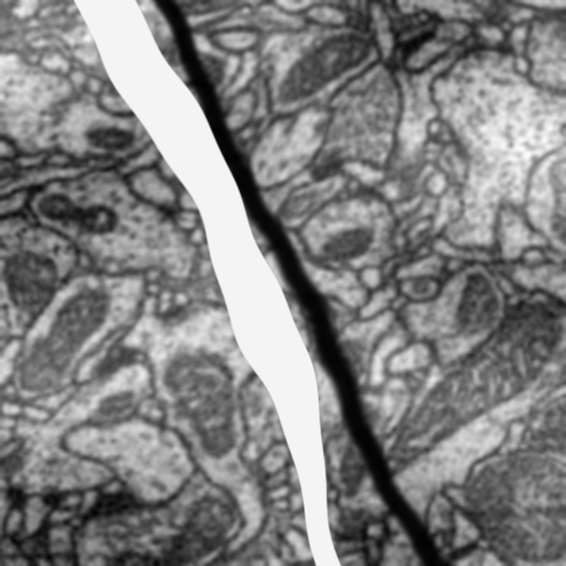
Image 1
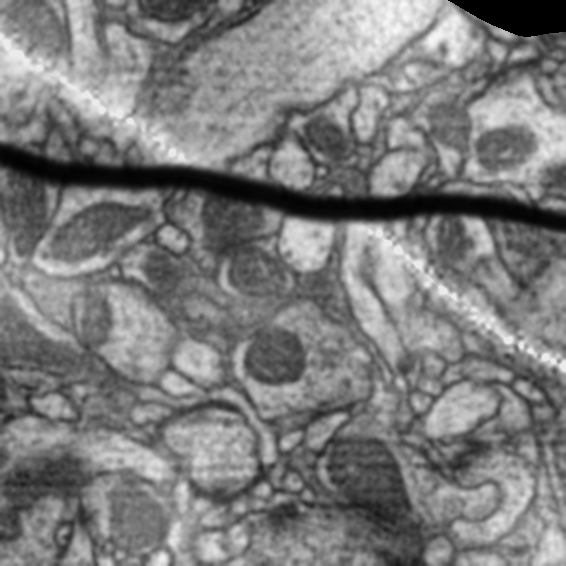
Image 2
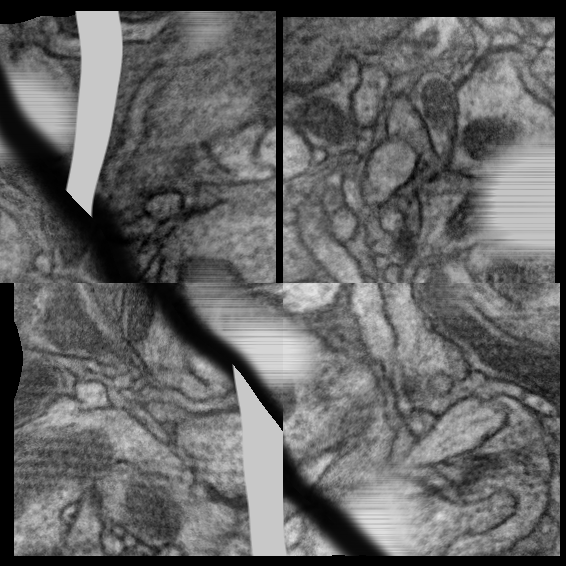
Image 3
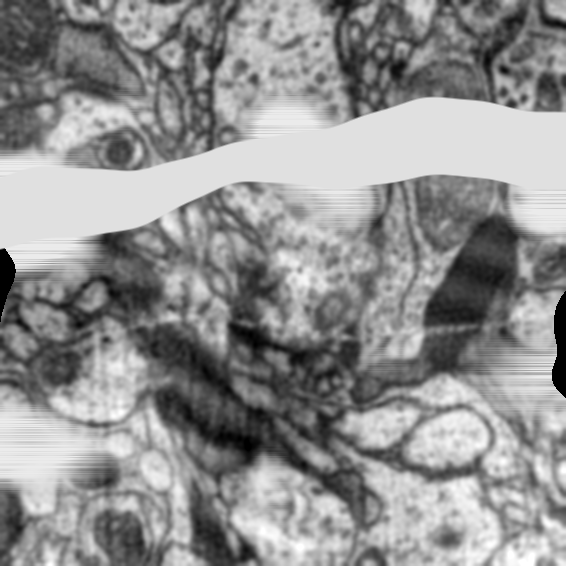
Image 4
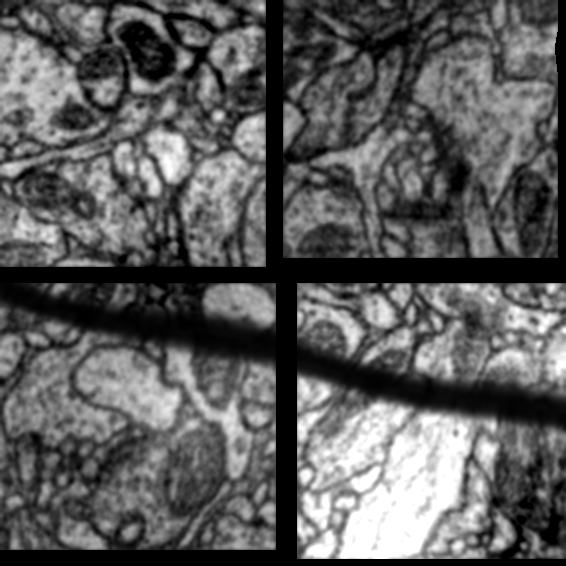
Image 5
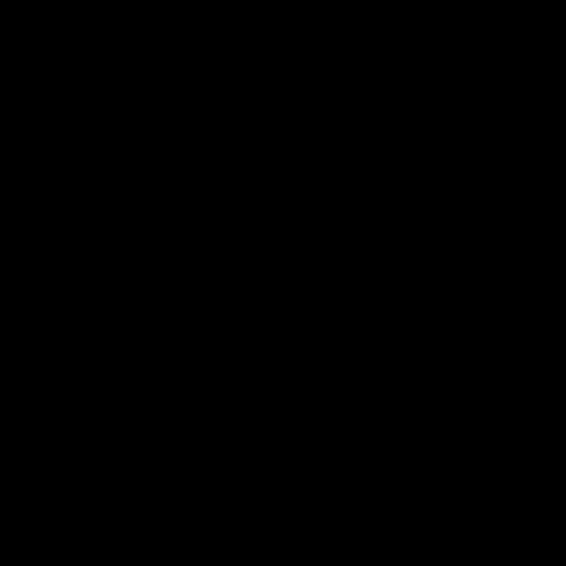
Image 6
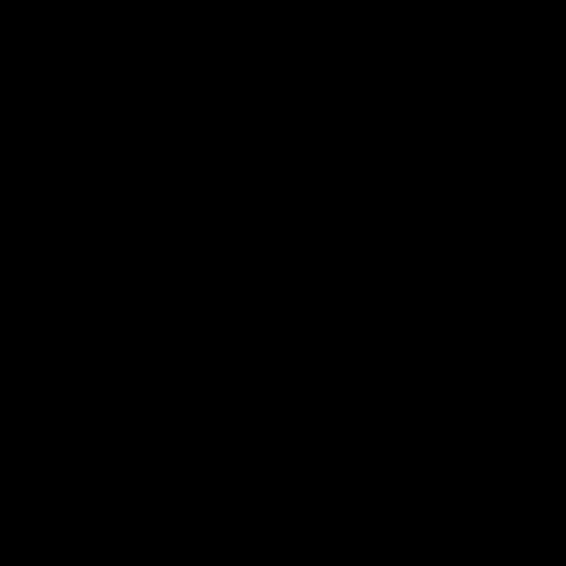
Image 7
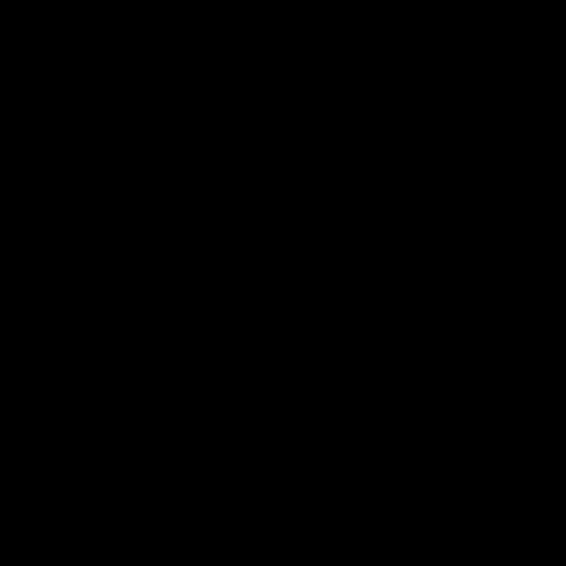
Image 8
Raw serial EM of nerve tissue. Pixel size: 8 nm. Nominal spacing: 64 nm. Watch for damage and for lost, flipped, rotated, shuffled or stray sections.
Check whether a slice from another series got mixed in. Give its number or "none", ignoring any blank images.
4

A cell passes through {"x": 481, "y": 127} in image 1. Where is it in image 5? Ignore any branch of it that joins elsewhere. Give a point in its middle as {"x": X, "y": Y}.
{"x": 494, "y": 130}

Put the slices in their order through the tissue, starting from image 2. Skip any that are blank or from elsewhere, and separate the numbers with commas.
2, 3, 5, 1

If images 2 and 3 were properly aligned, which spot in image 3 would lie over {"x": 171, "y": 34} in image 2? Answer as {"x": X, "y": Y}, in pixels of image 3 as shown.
{"x": 144, "y": 32}

